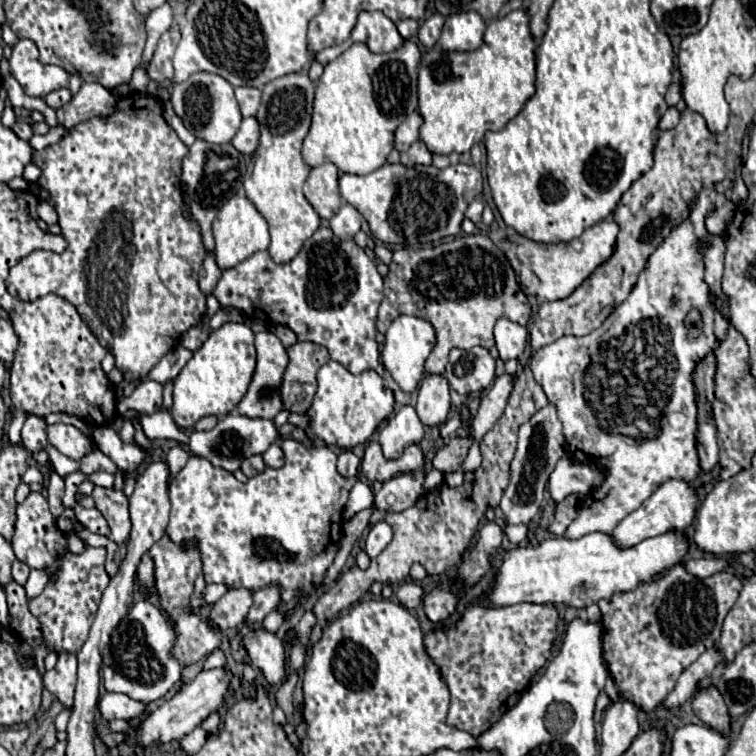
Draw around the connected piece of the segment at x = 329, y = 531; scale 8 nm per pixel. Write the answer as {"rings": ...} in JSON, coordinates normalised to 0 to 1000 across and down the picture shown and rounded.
{"rings":[[[376,581],[373,583],[373,597],[376,597],[376,615],[370,620],[357,620],[352,618],[349,626],[341,626],[339,631],[331,631],[328,639],[317,639],[307,626],[280,618],[278,610],[254,602],[251,610],[246,612],[246,618],[230,631],[230,636],[225,639],[225,665],[228,665],[228,676],[225,676],[225,692],[220,697],[220,708],[238,721],[241,726],[254,724],[254,718],[259,716],[259,726],[265,729],[265,739],[267,739],[267,755],[270,755],[270,766],[272,771],[294,771],[302,779],[328,779],[328,782],[341,782],[357,774],[365,774],[370,779],[370,800],[368,808],[370,811],[381,811],[386,806],[392,806],[397,800],[399,790],[410,790],[418,784],[421,776],[426,776],[426,769],[431,763],[434,750],[442,745],[442,737],[450,729],[450,713],[452,713],[452,676],[455,668],[460,663],[460,649],[466,647],[466,642],[471,639],[471,634],[455,634],[447,623],[444,623],[444,599],[437,597],[434,591],[402,591],[397,583],[389,581]]]}

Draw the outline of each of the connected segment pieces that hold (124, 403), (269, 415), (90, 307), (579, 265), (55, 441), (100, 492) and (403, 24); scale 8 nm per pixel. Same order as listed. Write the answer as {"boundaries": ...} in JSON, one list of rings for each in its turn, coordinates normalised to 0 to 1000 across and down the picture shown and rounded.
{"boundaries":[[[[188,504],[172,525],[156,528],[156,544],[164,546],[167,541],[180,541],[185,546],[206,546],[214,536],[214,509],[206,504]]],[[[347,438],[347,440],[339,440],[339,464],[341,464],[339,491],[336,491],[333,507],[331,507],[323,528],[315,533],[315,544],[320,549],[328,549],[328,552],[362,554],[376,538],[373,528],[370,528],[370,507],[373,507],[373,493],[376,493],[376,488],[381,483],[378,459],[373,456],[373,451],[362,440]]],[[[169,126],[153,136],[153,144],[148,152],[122,155],[116,160],[108,160],[108,163],[98,165],[95,171],[90,171],[90,176],[74,192],[66,192],[56,200],[45,200],[45,205],[42,205],[42,216],[56,224],[50,245],[63,253],[63,269],[77,282],[77,298],[82,303],[82,313],[90,319],[90,327],[85,335],[75,336],[49,331],[32,343],[26,343],[11,361],[8,382],[16,393],[21,393],[26,398],[48,398],[53,393],[61,393],[63,388],[74,388],[74,390],[85,393],[87,398],[93,398],[103,409],[106,419],[119,433],[124,446],[153,472],[153,485],[164,493],[167,504],[177,504],[183,499],[188,501],[201,488],[201,483],[206,483],[206,478],[212,478],[212,472],[217,472],[222,464],[228,464],[235,456],[238,443],[243,438],[249,438],[251,433],[267,430],[272,422],[272,393],[270,393],[270,388],[265,388],[265,380],[262,380],[262,356],[267,353],[267,343],[272,337],[272,329],[267,324],[265,300],[257,295],[254,287],[246,290],[241,284],[241,269],[243,269],[243,253],[241,253],[243,245],[241,242],[243,239],[238,234],[238,213],[243,210],[243,202],[249,202],[249,194],[238,187],[233,173],[217,160],[214,139],[209,136],[209,131],[201,126]]],[[[807,290],[778,300],[772,311],[757,316],[754,321],[712,321],[680,308],[664,319],[664,332],[672,340],[680,361],[685,364],[685,374],[696,382],[696,388],[709,390],[720,398],[733,398],[751,393],[796,345],[810,337],[815,311],[817,298]]],[[[87,560],[63,562],[63,583],[79,599],[101,610],[119,597],[119,581],[106,567],[101,567],[98,562],[87,562]]],[[[124,644],[122,657],[127,663],[127,673],[138,681],[138,687],[146,694],[148,713],[156,721],[169,721],[172,710],[172,679],[169,679],[169,657],[161,649],[153,647],[138,647],[138,644]]],[[[529,25],[529,28],[524,28],[524,36],[529,38],[529,46],[534,52],[545,52],[553,41],[553,28],[550,25]]]]}

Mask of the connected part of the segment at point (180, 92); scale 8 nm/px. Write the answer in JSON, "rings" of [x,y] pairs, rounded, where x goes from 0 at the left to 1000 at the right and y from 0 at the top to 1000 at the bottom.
{"rings":[[[262,94],[254,97],[246,107],[233,110],[225,120],[225,134],[230,139],[233,152],[243,160],[243,165],[259,181],[275,189],[304,189],[320,160],[315,136],[310,131],[310,115],[296,102],[283,97]]]}

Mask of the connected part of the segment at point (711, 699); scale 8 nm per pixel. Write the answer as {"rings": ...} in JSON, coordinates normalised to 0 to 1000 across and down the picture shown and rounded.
{"rings":[[[937,909],[931,914],[926,914],[918,927],[915,927],[918,943],[944,967],[966,975],[968,964],[966,964],[966,946],[963,946],[963,935],[958,933],[955,919],[950,917],[947,909]]]}

